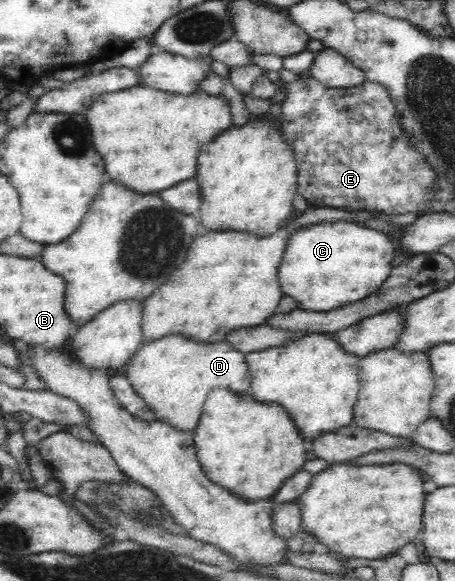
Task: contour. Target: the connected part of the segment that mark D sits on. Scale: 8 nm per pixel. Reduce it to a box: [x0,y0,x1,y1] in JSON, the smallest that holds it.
[125,334,251,432]

